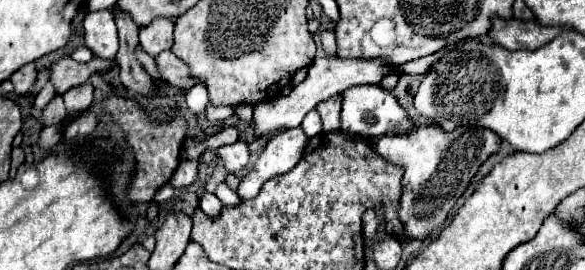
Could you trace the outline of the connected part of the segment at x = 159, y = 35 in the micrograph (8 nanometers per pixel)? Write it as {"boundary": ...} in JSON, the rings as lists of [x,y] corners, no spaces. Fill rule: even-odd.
{"boundary":[[[163,17],[163,19],[149,23],[147,27],[141,27],[139,43],[153,57],[165,49],[171,49],[171,45],[173,45],[173,21],[169,21],[169,17]]]}

